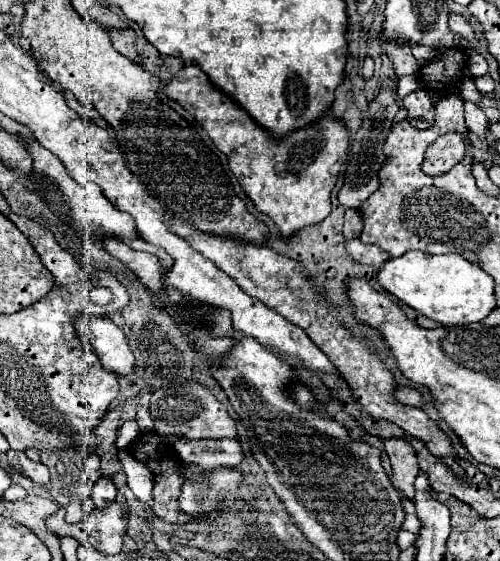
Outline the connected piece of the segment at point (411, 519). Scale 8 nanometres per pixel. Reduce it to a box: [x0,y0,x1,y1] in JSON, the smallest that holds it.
[401,497,421,535]

